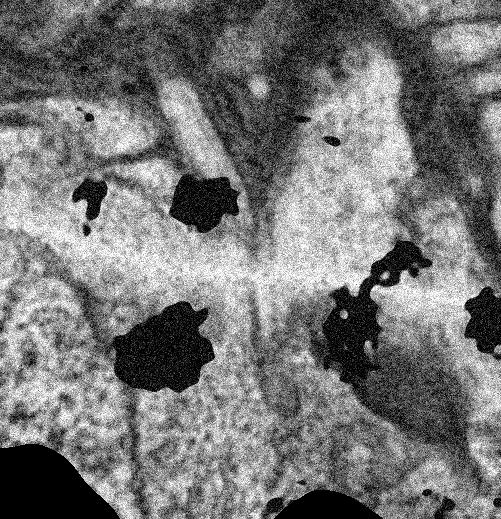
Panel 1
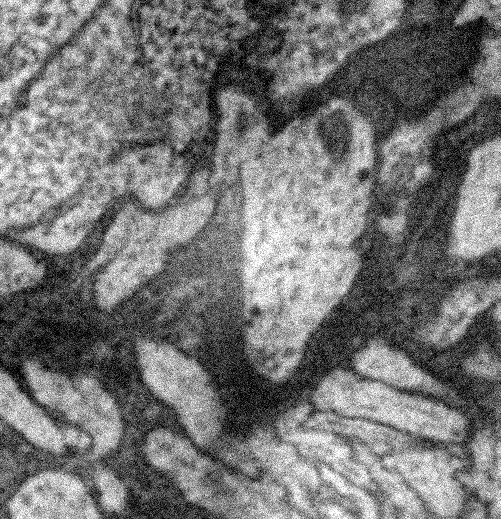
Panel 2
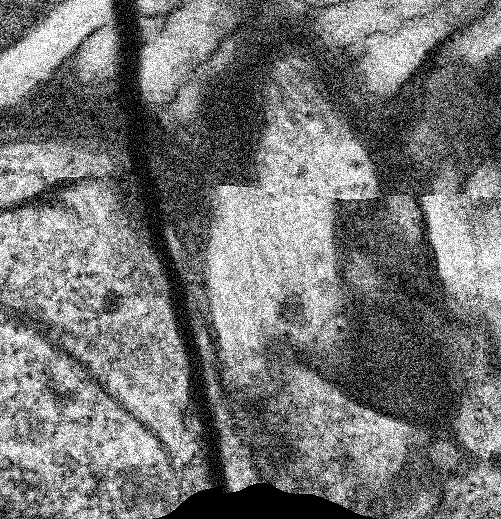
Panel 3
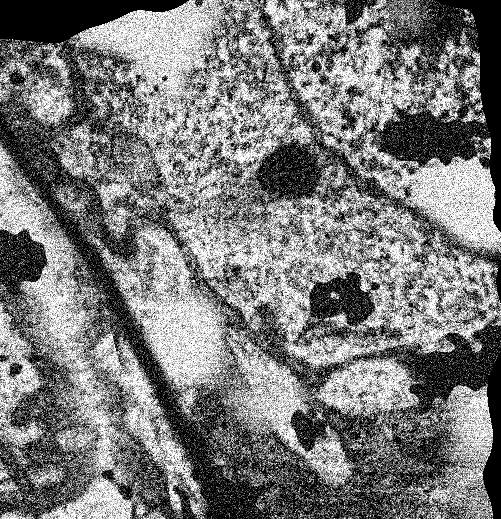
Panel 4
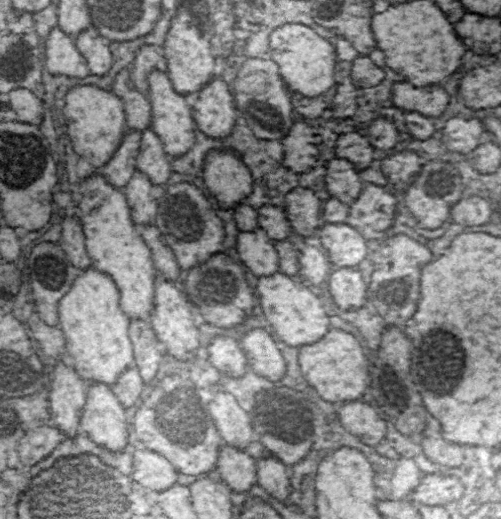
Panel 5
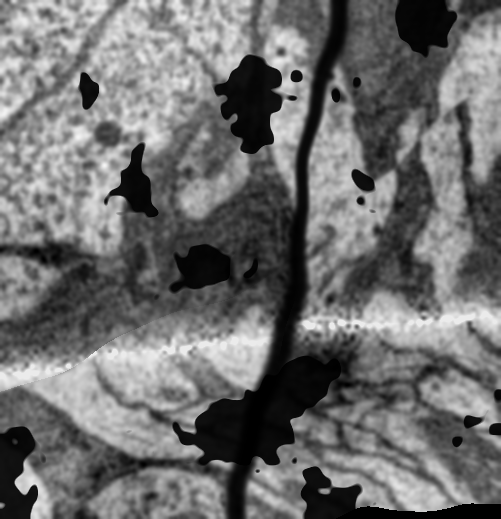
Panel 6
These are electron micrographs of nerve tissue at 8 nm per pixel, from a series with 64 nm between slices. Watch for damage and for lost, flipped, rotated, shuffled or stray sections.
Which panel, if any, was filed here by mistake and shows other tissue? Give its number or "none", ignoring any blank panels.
5

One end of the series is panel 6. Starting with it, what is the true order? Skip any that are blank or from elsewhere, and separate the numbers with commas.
6, 3, 2, 1, 4

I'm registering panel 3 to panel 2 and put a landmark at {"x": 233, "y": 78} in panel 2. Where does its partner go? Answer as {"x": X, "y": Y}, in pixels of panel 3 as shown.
{"x": 234, "y": 373}

